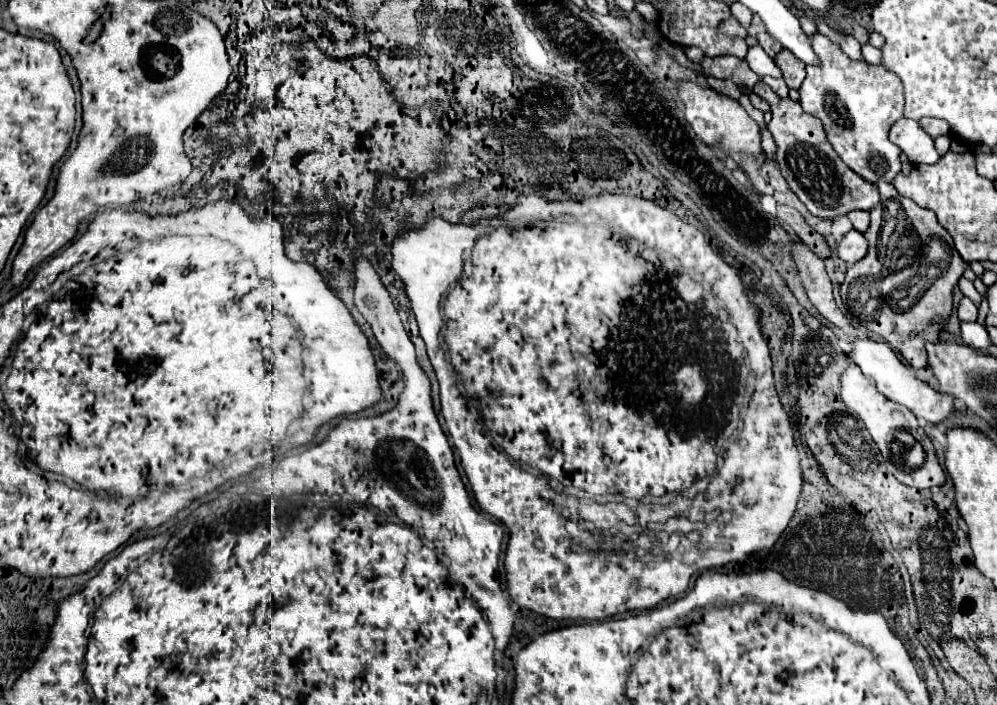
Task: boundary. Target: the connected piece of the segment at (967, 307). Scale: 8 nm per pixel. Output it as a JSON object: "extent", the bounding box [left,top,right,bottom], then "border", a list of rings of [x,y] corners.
{"extent":[959,298,977,322],"border":[[[963,298],[959,302],[959,320],[967,320],[967,322],[977,320],[977,306],[969,298]]]}

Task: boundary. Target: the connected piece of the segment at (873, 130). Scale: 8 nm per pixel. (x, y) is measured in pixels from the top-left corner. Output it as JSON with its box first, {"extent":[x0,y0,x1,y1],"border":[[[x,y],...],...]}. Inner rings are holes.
{"extent":[799,34,905,184],"border":[[[815,34],[811,44],[821,58],[821,68],[807,66],[807,76],[799,88],[801,106],[805,112],[817,116],[823,122],[827,140],[855,174],[871,184],[877,184],[879,180],[891,182],[901,172],[901,150],[887,138],[889,128],[899,118],[903,118],[905,94],[899,76],[881,66],[851,60],[823,34]]]}

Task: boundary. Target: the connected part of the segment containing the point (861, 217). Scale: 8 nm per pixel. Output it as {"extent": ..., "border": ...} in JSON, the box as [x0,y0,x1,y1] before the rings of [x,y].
{"extent":[847,210,869,232],"border":[[[853,210],[847,216],[849,216],[849,220],[851,220],[855,230],[867,232],[867,228],[869,228],[869,212],[867,210]]]}

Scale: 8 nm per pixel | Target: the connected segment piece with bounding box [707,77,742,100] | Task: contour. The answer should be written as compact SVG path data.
M709 77L707 83L715 92L719 92L719 94L723 94L723 96L729 96L729 98L734 100L738 100L739 94L742 94L741 90L739 90L731 80L719 80Z

